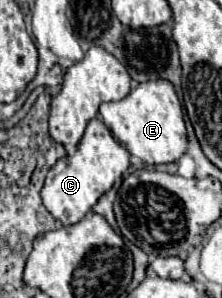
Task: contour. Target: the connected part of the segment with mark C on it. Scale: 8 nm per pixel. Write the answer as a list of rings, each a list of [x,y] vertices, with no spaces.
[[[92,119],[86,127],[86,133],[78,149],[66,159],[58,161],[48,171],[48,177],[42,189],[42,203],[50,211],[50,215],[56,221],[60,221],[64,227],[74,225],[92,211],[96,201],[106,191],[112,189],[116,179],[126,175],[128,167],[130,167],[130,153],[126,151],[126,147],[112,137],[112,133],[106,129],[106,125],[100,119]]]

